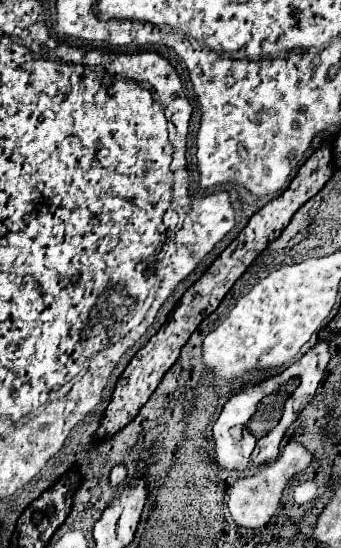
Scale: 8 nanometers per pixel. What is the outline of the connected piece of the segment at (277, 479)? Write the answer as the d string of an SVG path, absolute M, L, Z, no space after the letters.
M288 443L282 449L282 453L278 455L276 461L272 461L270 465L260 467L252 475L246 475L246 477L238 479L232 487L232 491L230 491L230 497L228 497L228 509L230 509L230 515L232 515L234 523L240 525L240 527L248 527L248 529L264 527L274 517L274 513L278 511L278 505L282 501L282 493L284 493L288 481L296 473L304 471L310 463L312 463L312 455L306 447L302 447L300 443Z

